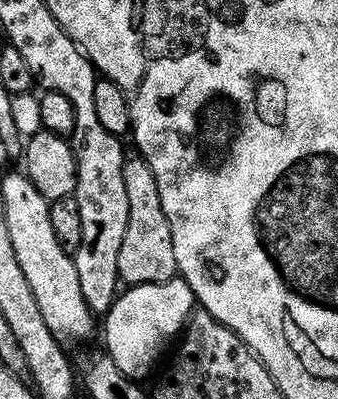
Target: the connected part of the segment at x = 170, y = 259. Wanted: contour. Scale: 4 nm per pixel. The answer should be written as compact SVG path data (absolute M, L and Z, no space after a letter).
M140 156L127 157L124 164L124 188L128 191L128 228L120 243L120 256L116 256L118 277L127 287L166 282L178 274L176 252L172 252L172 228L168 224L168 216L164 216L164 204L160 204L160 188L156 184L156 176Z

